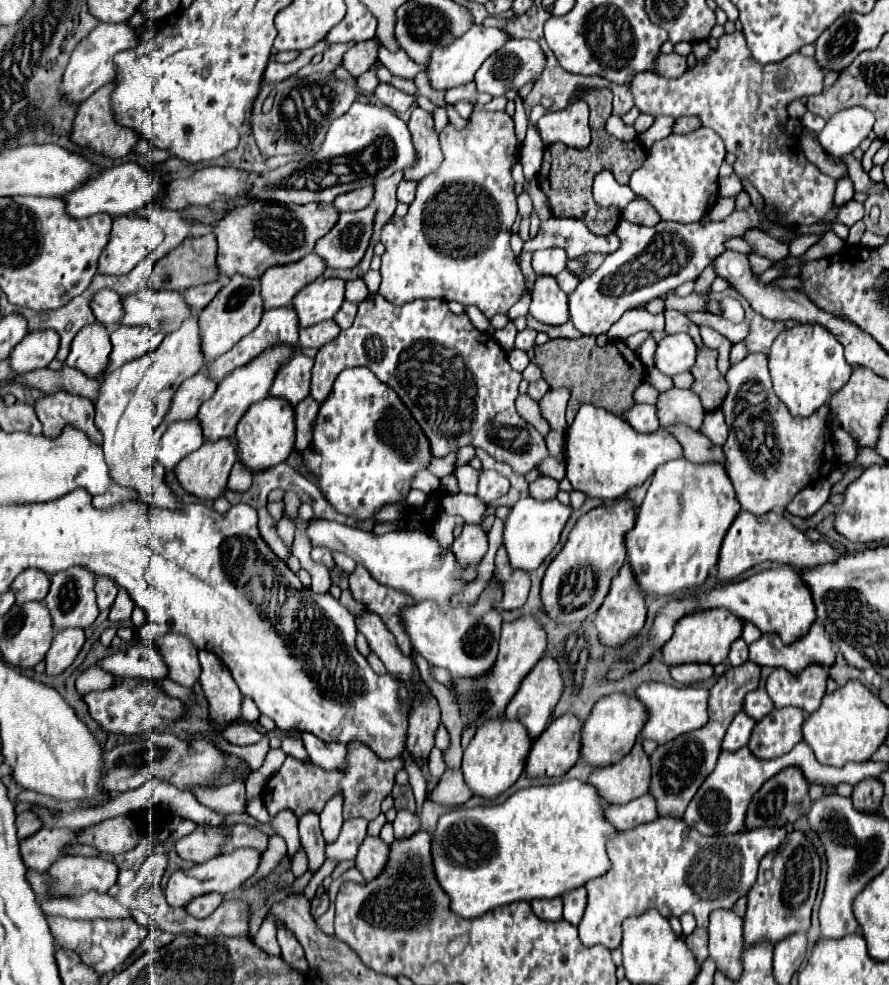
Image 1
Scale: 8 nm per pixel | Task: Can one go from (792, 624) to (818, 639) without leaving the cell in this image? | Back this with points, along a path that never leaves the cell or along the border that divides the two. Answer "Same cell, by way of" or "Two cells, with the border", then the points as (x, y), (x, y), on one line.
Two cells, with the border (762, 634), (778, 636), (783, 645), (792, 645), (808, 636), (814, 622), (817, 621)

